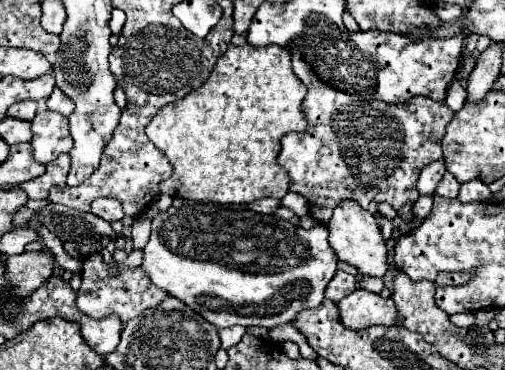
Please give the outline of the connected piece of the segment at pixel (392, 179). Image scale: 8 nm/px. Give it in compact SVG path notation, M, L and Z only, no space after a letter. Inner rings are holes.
M291 48L293 72L307 86L307 96L303 100L303 110L307 114L307 130L303 134L285 134L281 138L281 152L277 164L289 172L289 190L303 194L309 200L309 212L321 224L327 224L333 208L343 198L357 200L365 210L375 214L379 202L389 202L403 220L411 220L411 204L419 198L415 188L419 172L423 166L443 157L442 143L447 124L453 118L453 110L443 102L417 96L409 104L387 104L381 100L353 100L339 90L325 86L311 68L303 62L297 48Z

